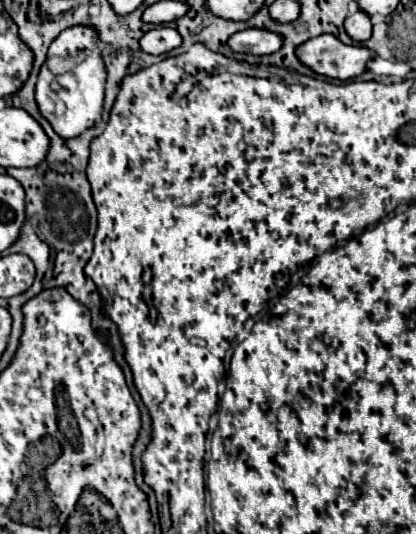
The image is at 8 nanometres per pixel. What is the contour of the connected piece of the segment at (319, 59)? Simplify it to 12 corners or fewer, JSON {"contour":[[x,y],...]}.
{"contour":[[318,35],[296,47],[314,73],[348,81],[372,51]]}

